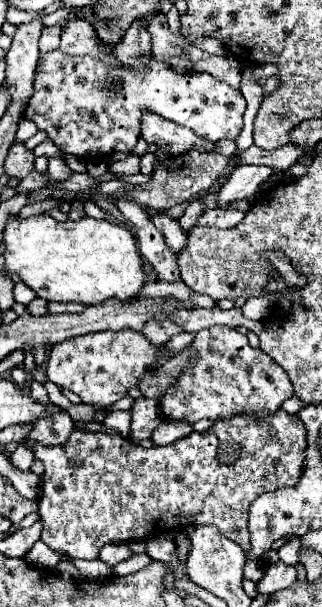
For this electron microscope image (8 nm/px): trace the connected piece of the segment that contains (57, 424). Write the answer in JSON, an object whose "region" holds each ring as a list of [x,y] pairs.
{"region":[[[62,410],[62,412],[56,412],[54,416],[40,418],[34,424],[34,428],[28,434],[28,438],[38,440],[42,444],[56,446],[56,444],[62,444],[70,436],[72,430],[74,430],[74,422],[72,422],[70,414],[66,410]]]}

